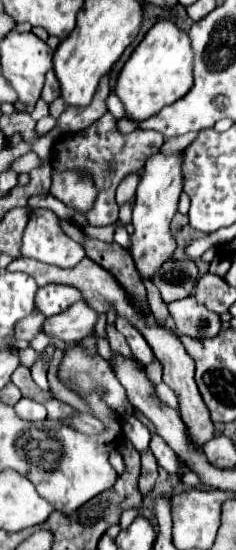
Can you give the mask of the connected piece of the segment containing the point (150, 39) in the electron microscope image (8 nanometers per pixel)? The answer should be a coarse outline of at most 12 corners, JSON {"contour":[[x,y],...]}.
{"contour":[[158,21],[114,85],[144,121],[192,83],[186,31]]}

